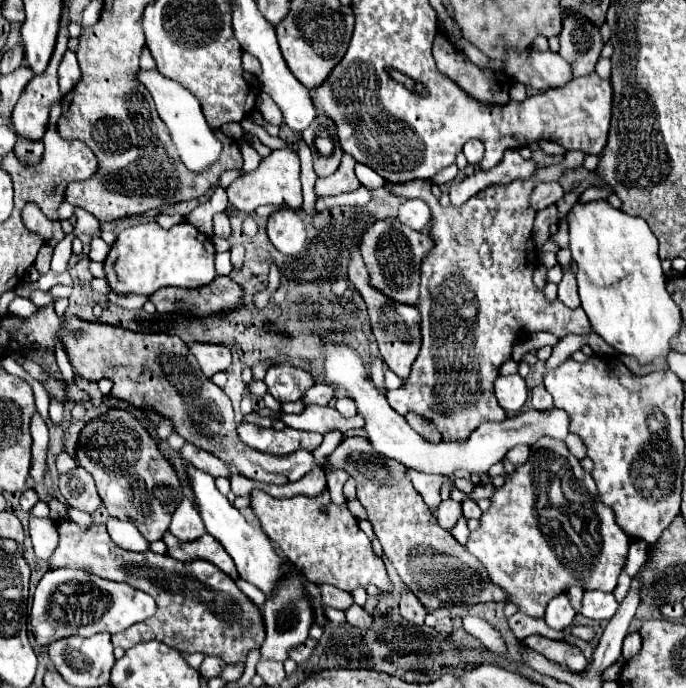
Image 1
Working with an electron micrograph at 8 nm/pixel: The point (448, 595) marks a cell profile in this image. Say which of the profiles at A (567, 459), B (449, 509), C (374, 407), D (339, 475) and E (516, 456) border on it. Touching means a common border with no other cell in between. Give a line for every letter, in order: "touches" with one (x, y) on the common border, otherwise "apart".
A: touches (486, 571)
B: touches (438, 522)
C: touches (385, 455)
D: touches (342, 469)
E: apart

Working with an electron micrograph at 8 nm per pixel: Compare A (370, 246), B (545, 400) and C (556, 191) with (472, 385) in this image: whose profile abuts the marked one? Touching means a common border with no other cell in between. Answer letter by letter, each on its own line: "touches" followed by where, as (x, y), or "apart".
A: touches (421, 265)
B: apart
C: touches (533, 192)

